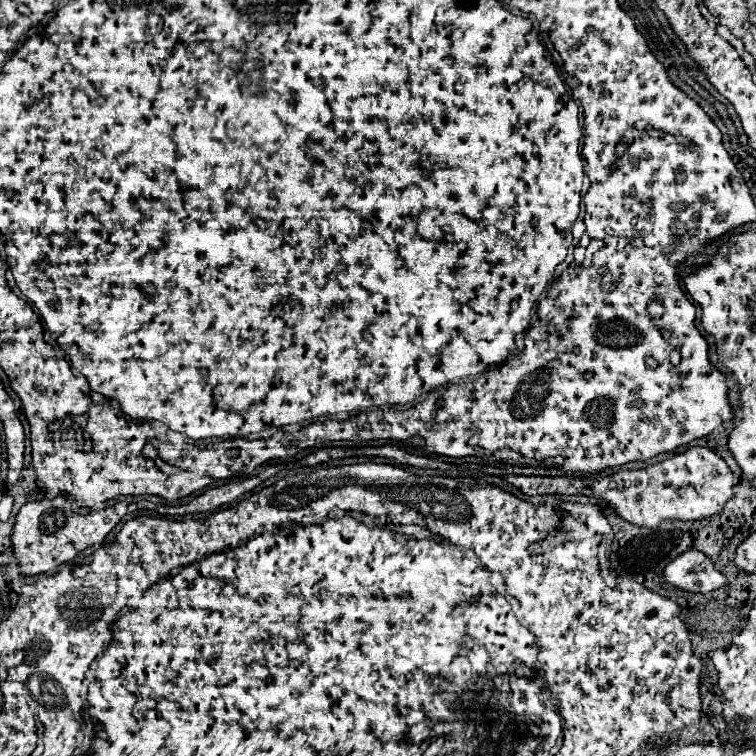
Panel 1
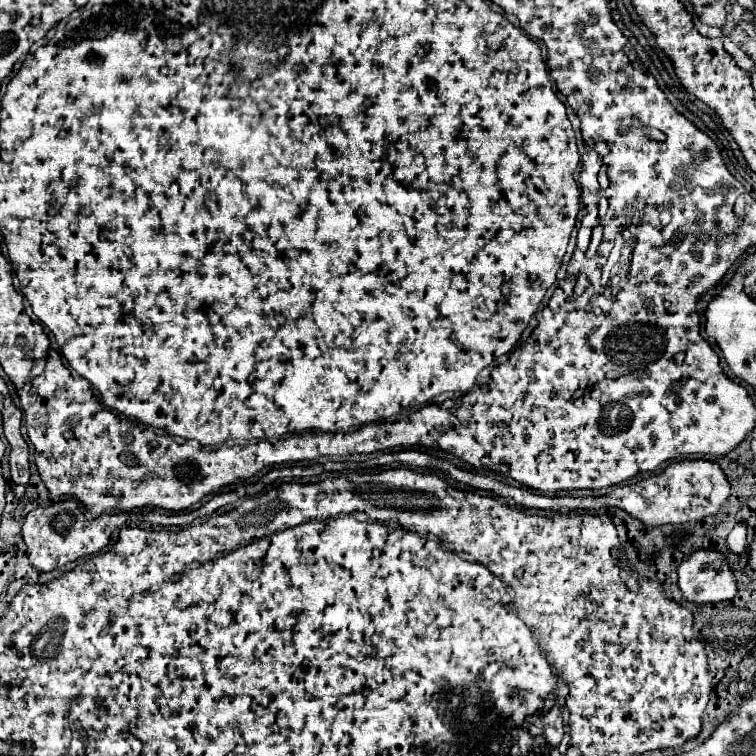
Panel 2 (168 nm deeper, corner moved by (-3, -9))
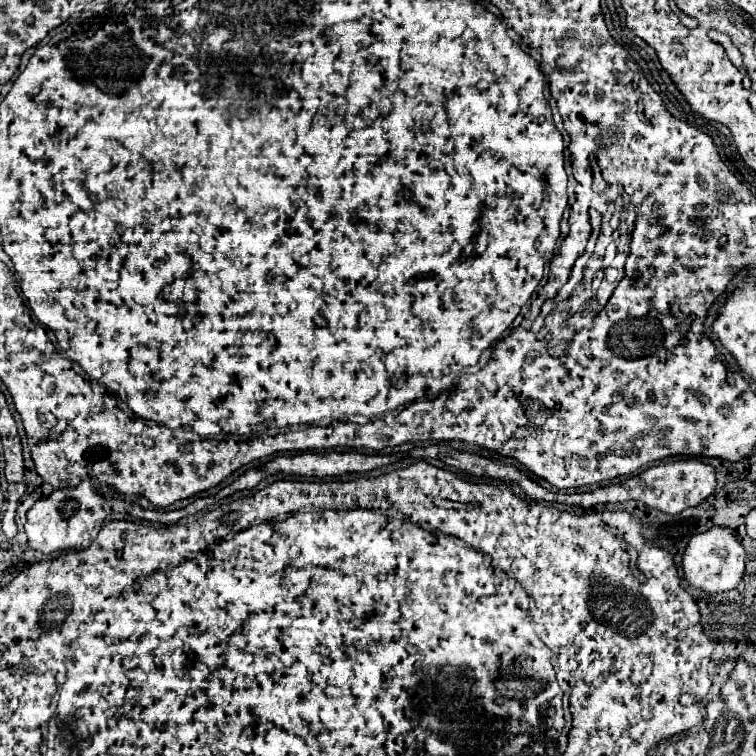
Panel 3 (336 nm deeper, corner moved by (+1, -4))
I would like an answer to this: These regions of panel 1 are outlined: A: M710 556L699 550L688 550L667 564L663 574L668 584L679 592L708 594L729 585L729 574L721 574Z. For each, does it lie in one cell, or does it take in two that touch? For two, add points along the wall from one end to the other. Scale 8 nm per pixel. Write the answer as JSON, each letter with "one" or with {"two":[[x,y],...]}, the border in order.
{"A":"one"}

